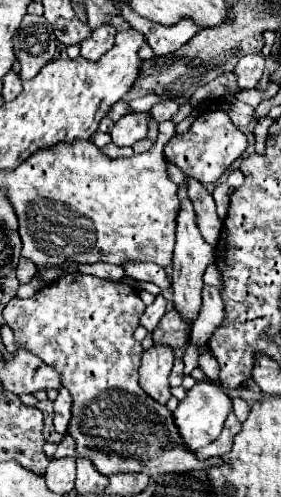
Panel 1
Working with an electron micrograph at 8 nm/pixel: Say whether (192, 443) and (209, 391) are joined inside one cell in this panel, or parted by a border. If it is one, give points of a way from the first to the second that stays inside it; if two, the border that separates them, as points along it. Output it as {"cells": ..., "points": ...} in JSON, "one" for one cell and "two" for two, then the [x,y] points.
{"cells":"one","points":[[201,419]]}

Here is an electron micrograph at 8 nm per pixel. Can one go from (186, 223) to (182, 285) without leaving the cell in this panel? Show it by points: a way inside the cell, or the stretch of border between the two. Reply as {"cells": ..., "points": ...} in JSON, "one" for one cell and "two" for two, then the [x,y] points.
{"cells":"one","points":[[182,227],[183,284]]}

